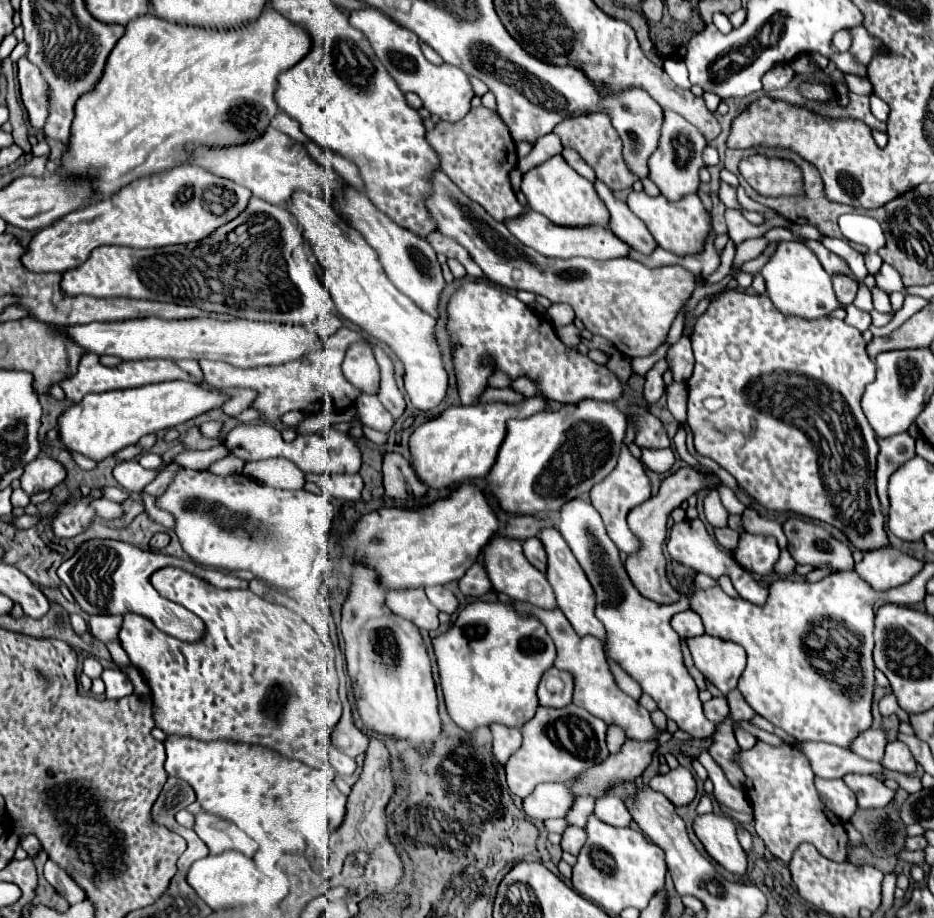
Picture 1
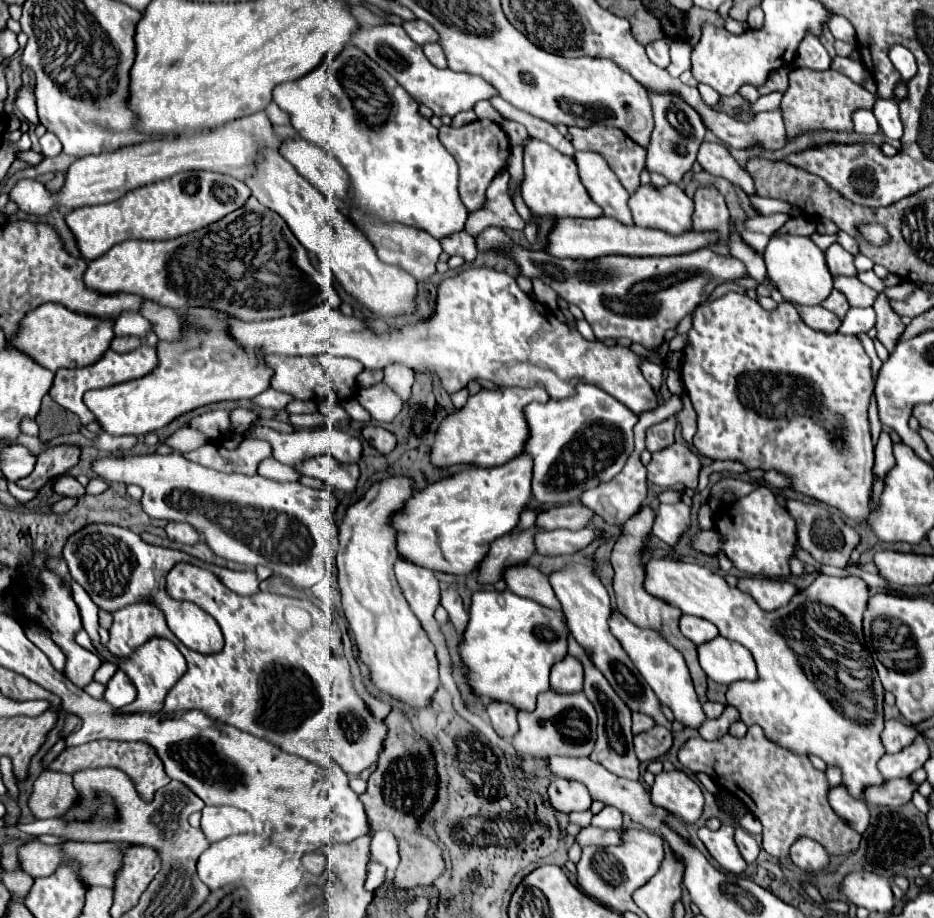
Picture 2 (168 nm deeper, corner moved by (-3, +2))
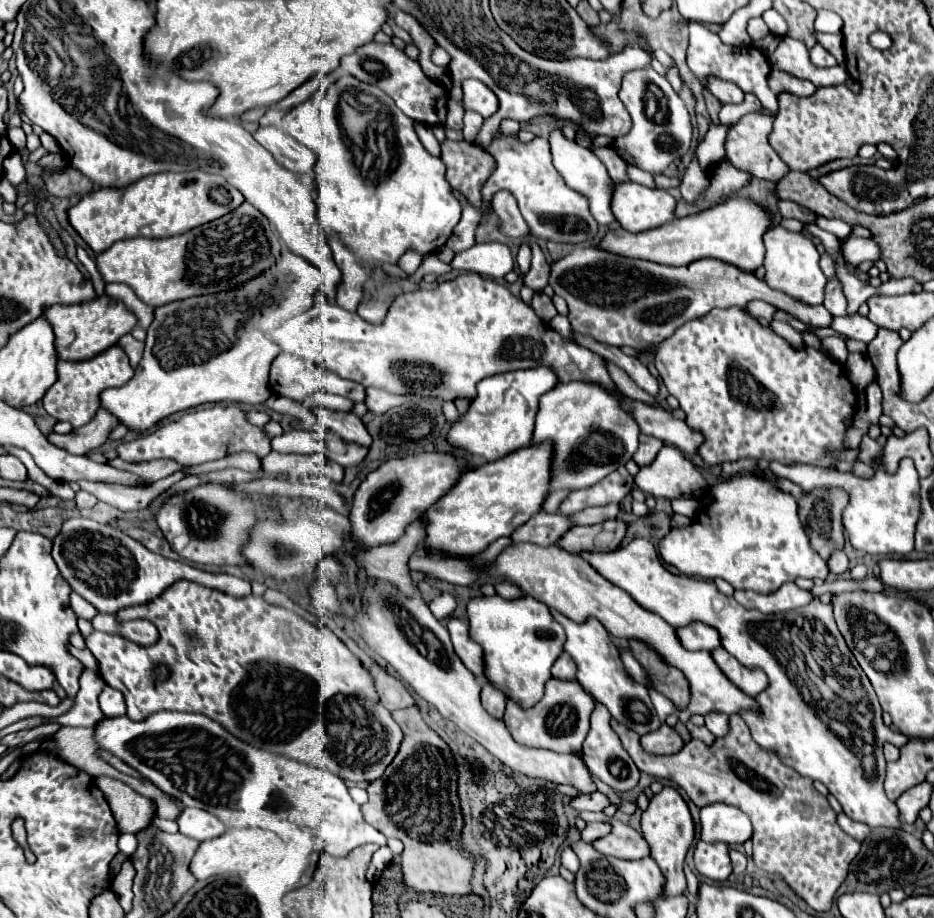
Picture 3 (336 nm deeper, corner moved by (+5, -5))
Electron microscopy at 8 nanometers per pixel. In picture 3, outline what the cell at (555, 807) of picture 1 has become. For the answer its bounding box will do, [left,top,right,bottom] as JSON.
[572,792,610,812]

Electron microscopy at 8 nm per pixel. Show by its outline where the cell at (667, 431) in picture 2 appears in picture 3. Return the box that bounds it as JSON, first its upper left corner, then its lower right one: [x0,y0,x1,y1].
[632,436,664,466]

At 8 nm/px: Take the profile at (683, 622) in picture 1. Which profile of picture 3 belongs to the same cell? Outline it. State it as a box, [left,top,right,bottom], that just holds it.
[678,622,722,650]

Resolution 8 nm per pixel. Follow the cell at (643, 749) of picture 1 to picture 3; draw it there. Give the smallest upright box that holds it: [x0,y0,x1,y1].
[642,724,684,754]

